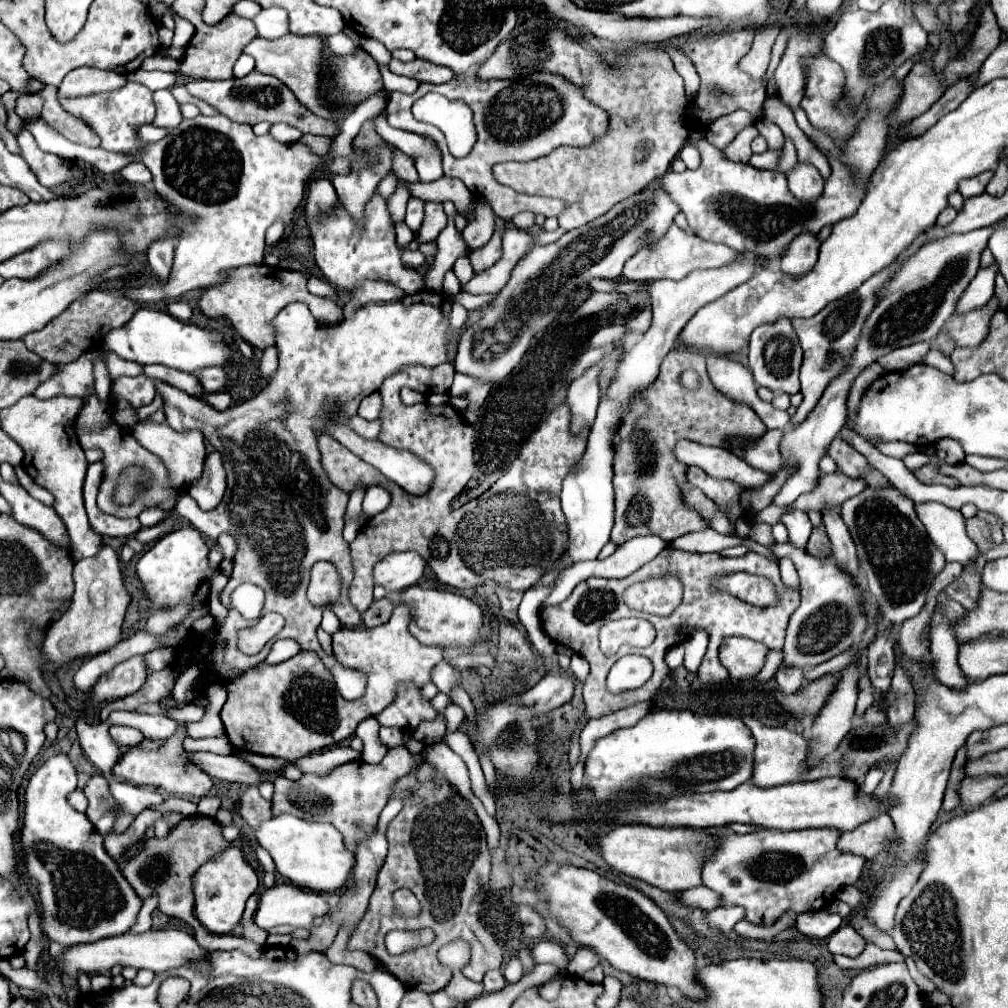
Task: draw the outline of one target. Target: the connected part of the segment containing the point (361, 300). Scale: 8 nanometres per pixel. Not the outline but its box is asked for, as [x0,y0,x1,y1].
[343,282,405,319]

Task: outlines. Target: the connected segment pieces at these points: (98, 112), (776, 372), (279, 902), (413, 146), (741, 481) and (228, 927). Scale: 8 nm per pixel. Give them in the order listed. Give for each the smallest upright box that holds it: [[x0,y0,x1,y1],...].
[[57,82,155,154],[749,318,801,394],[255,884,329,930],[375,116,443,182],[675,440,771,490],[193,846,259,934]]

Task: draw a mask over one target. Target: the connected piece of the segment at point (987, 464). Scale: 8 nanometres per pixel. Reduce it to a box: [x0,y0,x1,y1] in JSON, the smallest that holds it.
[965,456,1007,470]

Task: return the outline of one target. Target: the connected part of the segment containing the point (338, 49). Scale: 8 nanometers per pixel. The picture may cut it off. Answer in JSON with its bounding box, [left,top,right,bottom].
[323,32,353,54]

